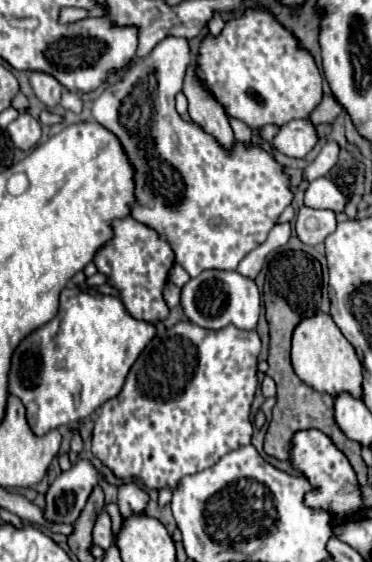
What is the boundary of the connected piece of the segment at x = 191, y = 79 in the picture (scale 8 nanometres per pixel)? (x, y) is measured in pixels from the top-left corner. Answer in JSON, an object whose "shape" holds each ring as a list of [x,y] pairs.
{"shape":[[[190,64],[188,72],[186,72],[186,80],[184,80],[184,90],[182,90],[188,98],[188,112],[192,116],[192,120],[206,132],[210,134],[222,148],[226,148],[228,152],[234,148],[236,138],[234,132],[230,128],[230,122],[226,118],[224,108],[220,108],[220,104],[202,88],[200,80],[194,76],[194,64]]]}

